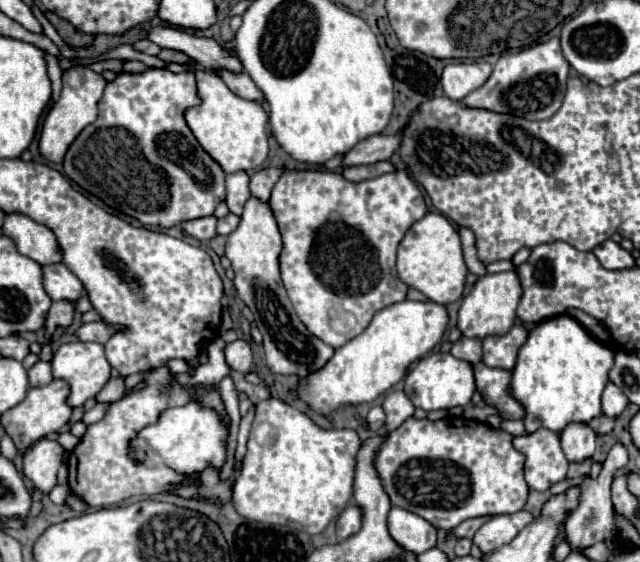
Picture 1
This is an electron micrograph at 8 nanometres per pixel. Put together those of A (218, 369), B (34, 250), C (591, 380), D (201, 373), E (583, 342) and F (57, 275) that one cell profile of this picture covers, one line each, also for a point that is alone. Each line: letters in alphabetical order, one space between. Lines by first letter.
A D
B
C E
F

